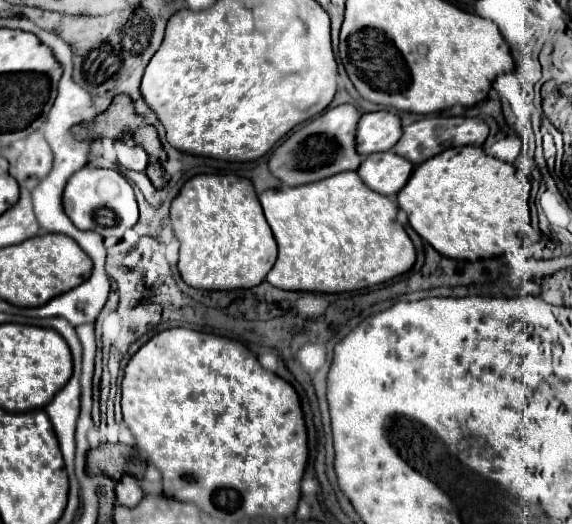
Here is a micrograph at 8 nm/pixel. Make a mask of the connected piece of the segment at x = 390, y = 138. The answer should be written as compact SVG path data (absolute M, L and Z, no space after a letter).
M374 111L364 113L358 121L356 133L356 151L360 155L370 155L378 151L392 149L402 135L402 125L398 115L392 111Z

